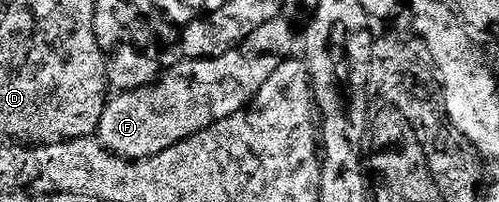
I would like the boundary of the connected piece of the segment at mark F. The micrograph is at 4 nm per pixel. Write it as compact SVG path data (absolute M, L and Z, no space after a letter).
M280 16L257 24L245 40L229 48L229 52L221 52L221 56L183 58L168 70L166 67L155 81L145 86L112 93L101 112L97 131L99 143L122 158L148 158L169 148L169 144L177 144L177 140L242 110L257 88L269 80L273 68L294 51L297 30L285 18Z

